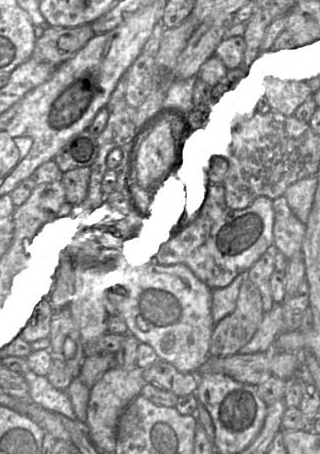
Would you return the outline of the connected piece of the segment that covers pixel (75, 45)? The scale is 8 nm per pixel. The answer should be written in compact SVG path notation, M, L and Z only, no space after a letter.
M91 24L73 28L47 26L44 35L37 39L32 58L58 67L73 58L94 36Z

